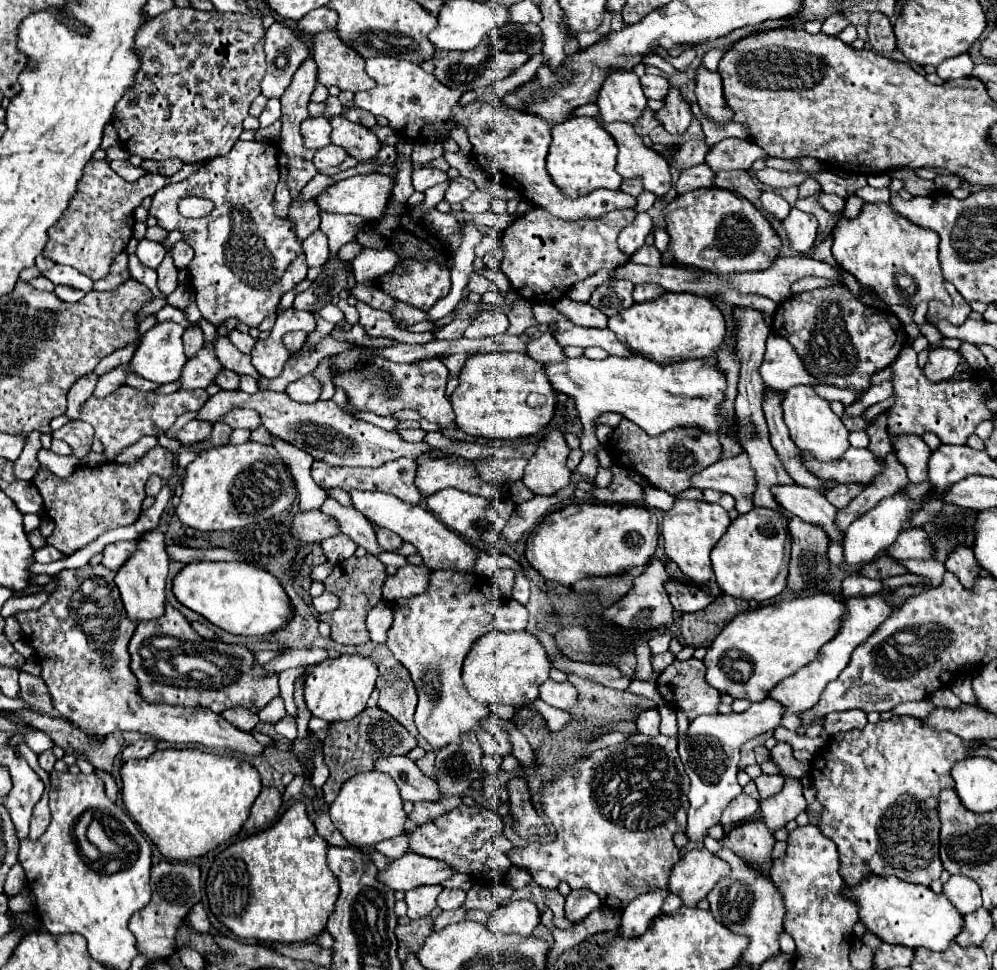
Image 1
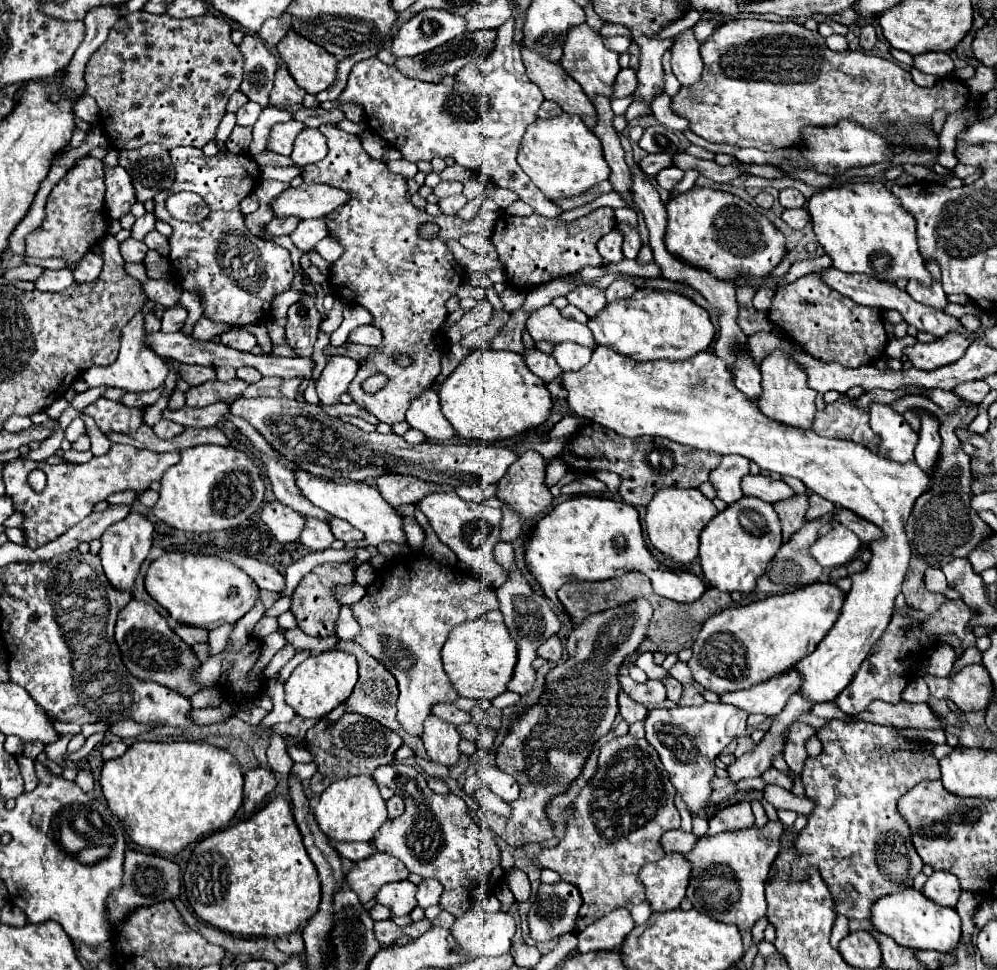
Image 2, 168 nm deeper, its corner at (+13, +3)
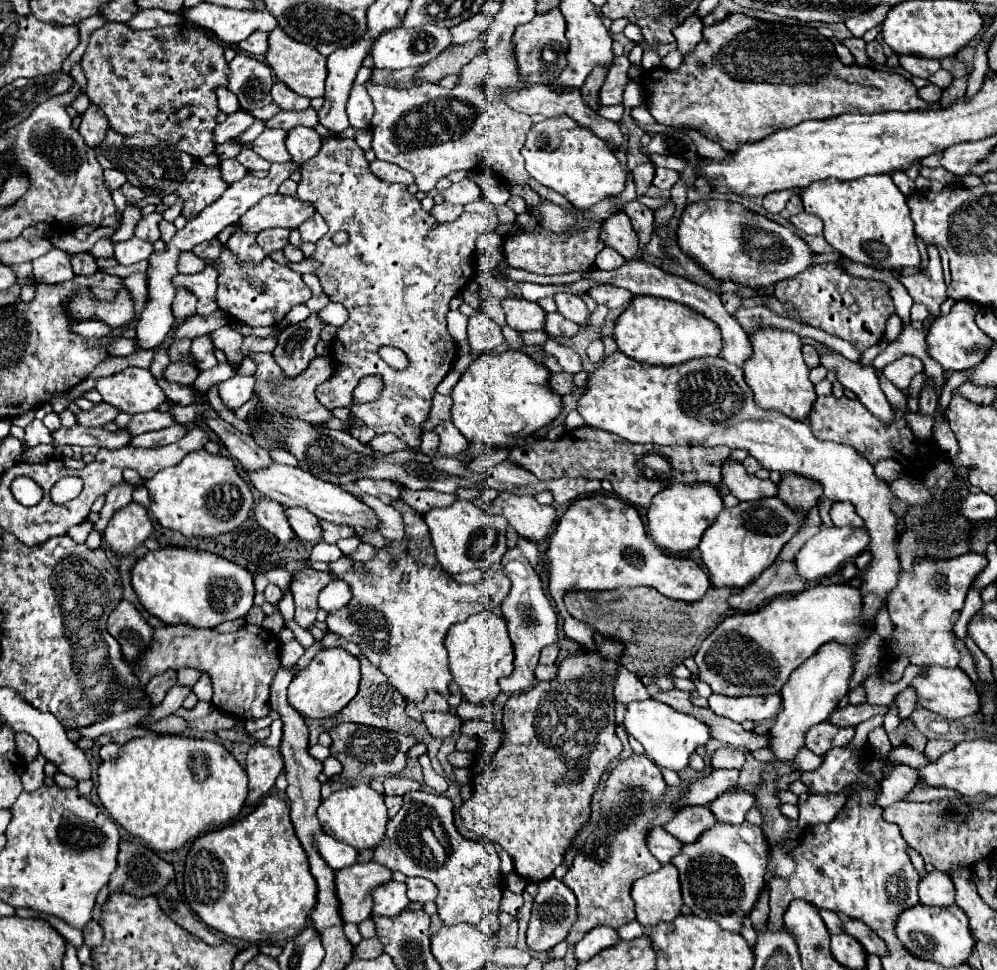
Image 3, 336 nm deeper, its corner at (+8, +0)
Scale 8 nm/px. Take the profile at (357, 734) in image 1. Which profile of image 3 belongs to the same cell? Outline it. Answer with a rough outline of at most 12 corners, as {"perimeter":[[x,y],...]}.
{"perimeter":[[352,722],[334,726],[330,780],[386,778],[406,766],[412,736]]}

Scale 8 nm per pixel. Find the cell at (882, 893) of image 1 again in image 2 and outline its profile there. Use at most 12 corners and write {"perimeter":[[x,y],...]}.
{"perimeter":[[913,887],[885,895],[871,923],[909,949],[949,953],[961,919]]}

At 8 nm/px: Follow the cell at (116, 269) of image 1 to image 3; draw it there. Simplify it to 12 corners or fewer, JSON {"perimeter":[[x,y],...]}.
{"perimeter":[[84,252],[72,258],[74,274],[98,272],[96,260]]}

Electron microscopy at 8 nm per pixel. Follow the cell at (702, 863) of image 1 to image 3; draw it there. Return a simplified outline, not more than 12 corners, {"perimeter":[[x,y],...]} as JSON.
{"perimeter":[[678,868],[632,886],[636,920],[670,922],[684,904]]}

